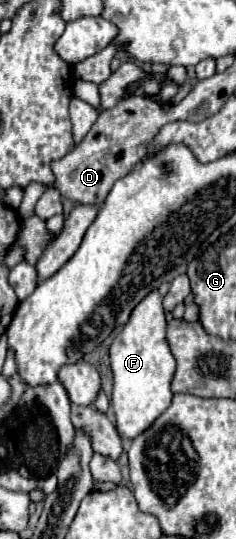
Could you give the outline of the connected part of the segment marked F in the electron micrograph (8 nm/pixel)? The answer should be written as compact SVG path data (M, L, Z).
M158 291L142 299L122 333L110 347L110 369L114 377L110 405L116 415L116 429L122 439L134 439L142 435L170 405L172 391L170 381L176 371L176 359L166 341L166 319L162 309L162 295Z

